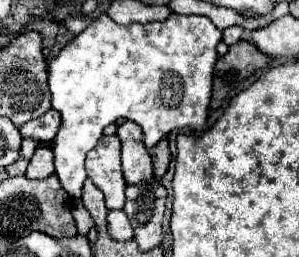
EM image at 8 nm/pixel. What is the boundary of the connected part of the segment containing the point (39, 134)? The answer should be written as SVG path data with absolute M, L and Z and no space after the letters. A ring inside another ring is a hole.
M49 109L45 115L21 125L19 133L21 133L23 139L27 137L27 139L35 139L35 141L47 143L47 141L51 141L55 137L55 133L59 129L59 119L61 119L59 113L55 109Z

